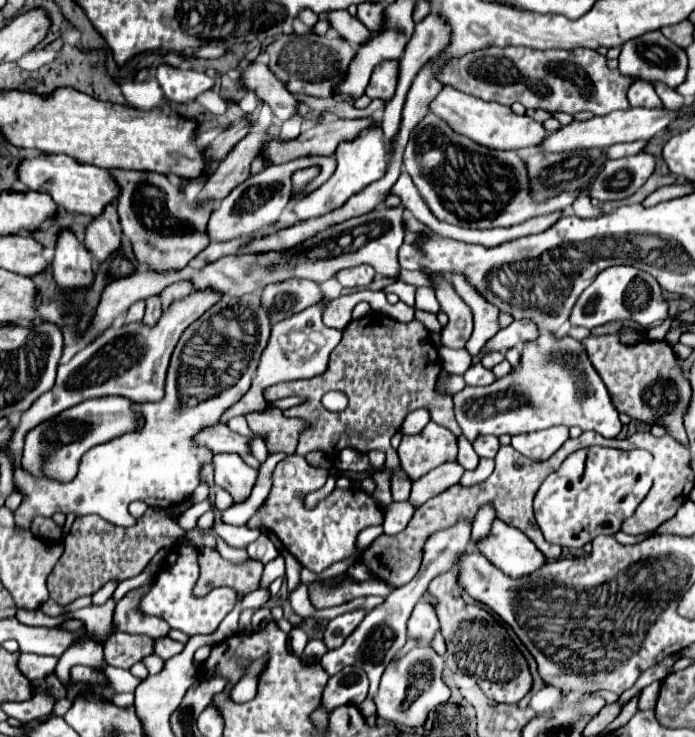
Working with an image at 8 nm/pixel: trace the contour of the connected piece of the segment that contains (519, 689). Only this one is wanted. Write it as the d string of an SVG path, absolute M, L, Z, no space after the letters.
M457 568L447 570L431 580L427 592L435 598L433 608L441 622L441 634L447 644L447 666L453 672L475 676L485 696L491 700L507 704L519 702L531 688L529 666L501 622L497 622L483 608L469 608L469 604L465 604L461 596L461 584L457 584Z

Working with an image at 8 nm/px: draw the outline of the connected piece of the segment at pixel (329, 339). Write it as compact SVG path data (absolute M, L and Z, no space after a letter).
M323 298L321 304L315 304L313 308L307 308L305 312L299 312L297 316L291 316L287 320L273 324L269 344L267 344L265 352L261 354L261 360L259 360L257 372L251 380L249 392L245 392L245 396L241 396L241 400L237 404L233 404L233 408L227 408L219 422L227 424L229 418L233 418L237 414L249 414L249 412L267 408L267 400L265 400L263 392L265 392L265 388L269 388L273 384L301 380L301 378L313 378L313 376L321 376L321 372L325 372L329 354L333 352L333 348L339 344L342 338L342 331L341 336L339 332L331 332L327 336L321 334L321 316L323 316L327 302L329 300Z

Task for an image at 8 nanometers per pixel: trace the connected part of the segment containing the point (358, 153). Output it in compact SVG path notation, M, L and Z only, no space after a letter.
M373 124L361 136L357 136L357 140L341 142L337 146L335 156L337 156L337 168L331 178L321 188L313 190L311 194L307 194L295 202L293 212L297 214L299 220L317 218L317 216L323 216L325 212L331 212L331 210L341 207L352 195L367 187L367 184L373 184L373 180L381 180L381 176L385 176L387 152L385 152L385 144L383 144L381 126Z

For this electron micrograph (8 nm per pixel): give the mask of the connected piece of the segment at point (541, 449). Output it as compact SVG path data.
M553 426L547 430L535 430L517 434L511 440L511 446L531 460L547 460L553 452L557 452L563 442L569 438L569 428Z

